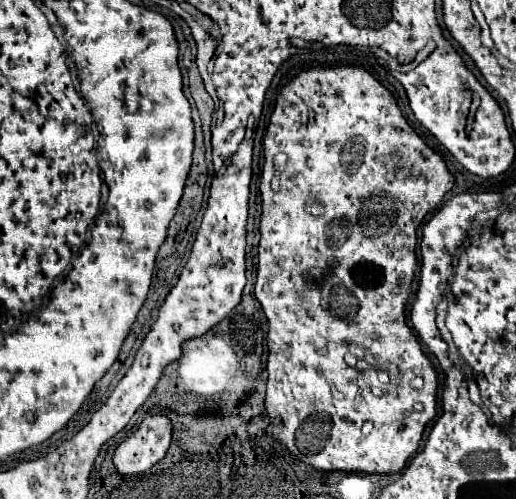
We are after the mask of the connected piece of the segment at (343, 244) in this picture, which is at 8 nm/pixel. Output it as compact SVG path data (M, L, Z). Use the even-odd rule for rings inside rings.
M316 65L312 69L302 69L278 93L274 111L270 115L268 131L264 137L264 167L260 177L262 219L260 219L258 271L256 271L254 295L260 301L262 311L268 319L268 337L266 337L268 391L266 391L264 407L272 423L272 437L276 437L278 443L284 443L296 461L302 461L318 471L386 475L386 473L400 473L406 467L406 461L418 451L426 425L436 417L438 373L430 357L422 351L422 345L416 339L414 331L406 325L406 305L412 293L414 273L418 269L416 231L424 221L424 217L442 203L444 195L452 189L452 185L454 185L454 177L450 175L440 154L416 135L416 131L402 117L402 111L398 109L392 93L364 67ZM272 155L275 155L274 167L272 167ZM344 371L346 371L346 385L334 385L332 379L340 379ZM414 381L420 381L420 385L414 387Z

